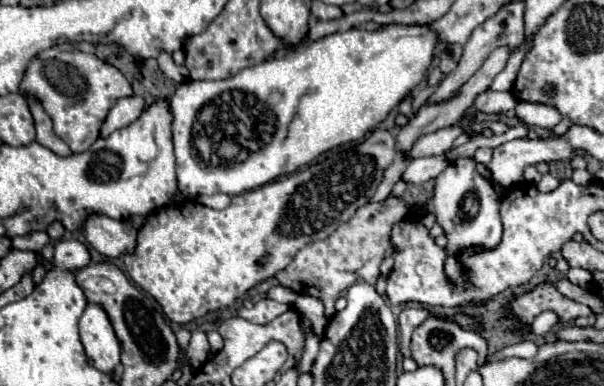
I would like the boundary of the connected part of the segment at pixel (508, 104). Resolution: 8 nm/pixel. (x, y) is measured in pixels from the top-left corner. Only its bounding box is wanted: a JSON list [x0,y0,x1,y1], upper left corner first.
[474,90,516,114]

